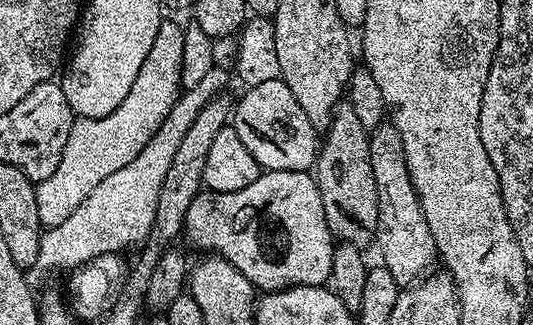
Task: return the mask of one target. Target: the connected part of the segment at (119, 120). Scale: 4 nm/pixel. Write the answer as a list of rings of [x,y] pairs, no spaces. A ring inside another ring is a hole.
[[[163,19],[160,30],[156,30],[156,39],[152,42],[152,50],[148,50],[148,58],[144,58],[144,66],[140,66],[140,74],[136,74],[136,82],[128,90],[124,102],[112,110],[104,118],[75,119],[72,130],[68,134],[68,146],[64,146],[64,154],[60,158],[60,166],[48,178],[37,181],[38,209],[43,229],[60,226],[70,217],[80,202],[112,174],[112,170],[120,170],[148,146],[156,130],[164,122],[164,118],[172,110],[176,98],[182,93],[182,63],[186,60],[186,36],[176,21]]]

